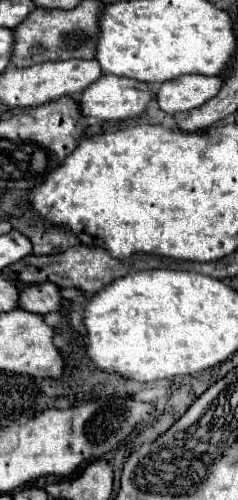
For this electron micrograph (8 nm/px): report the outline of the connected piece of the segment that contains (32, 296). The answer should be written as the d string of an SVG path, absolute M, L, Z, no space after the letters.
M40 283L40 285L28 285L20 289L18 293L18 307L30 313L46 315L60 309L60 293L58 287L52 283Z

